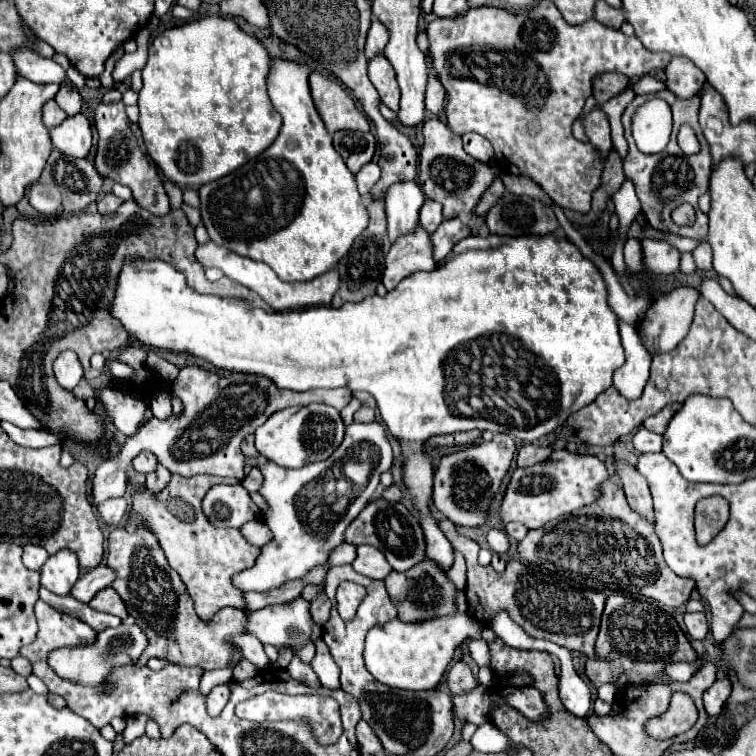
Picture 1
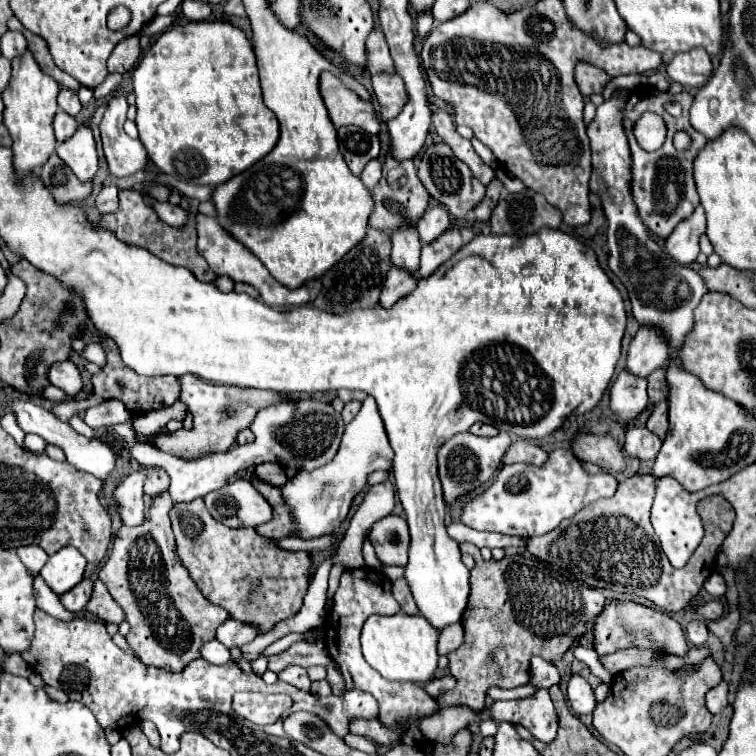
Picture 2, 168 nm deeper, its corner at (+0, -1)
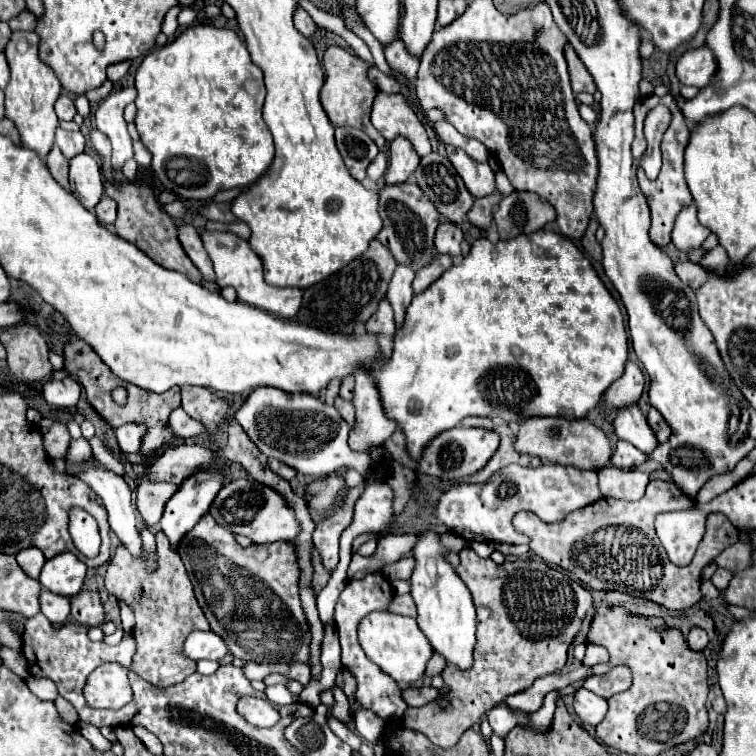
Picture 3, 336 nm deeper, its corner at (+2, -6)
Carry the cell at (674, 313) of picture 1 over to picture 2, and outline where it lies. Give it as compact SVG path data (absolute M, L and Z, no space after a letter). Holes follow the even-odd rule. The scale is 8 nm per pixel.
M642 325L630 343L626 367L634 375L646 377L656 367L668 363L668 353L670 345L666 343L666 337L660 331L656 331L656 327Z

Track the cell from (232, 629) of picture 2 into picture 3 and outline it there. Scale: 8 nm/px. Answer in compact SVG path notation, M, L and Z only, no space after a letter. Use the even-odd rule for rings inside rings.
M192 632L184 640L180 654L194 662L202 658L220 660L226 654L226 644L222 644L222 638L214 636L214 632Z

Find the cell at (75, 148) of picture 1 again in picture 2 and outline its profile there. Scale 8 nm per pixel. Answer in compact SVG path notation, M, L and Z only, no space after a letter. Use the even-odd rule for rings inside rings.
M80 125L70 139L58 145L56 153L80 181L90 181L94 177L98 169L98 157L92 129L88 125Z

